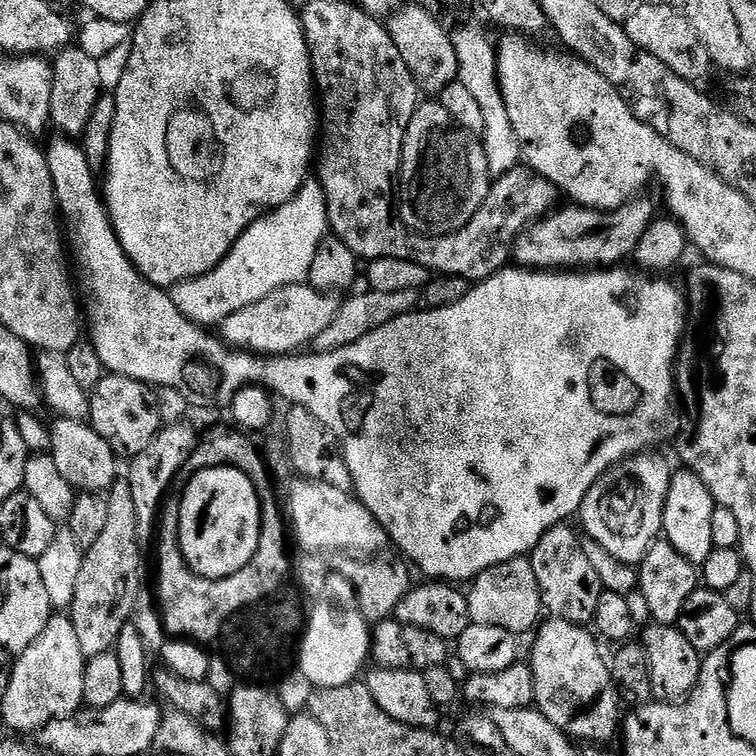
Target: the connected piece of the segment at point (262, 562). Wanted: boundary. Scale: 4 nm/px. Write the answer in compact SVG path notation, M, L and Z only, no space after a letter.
M239 427L232 428L212 428L208 433L199 437L196 449L190 454L190 458L182 466L179 474L181 481L187 482L193 476L197 476L204 468L209 467L210 462L216 466L234 466L242 470L254 482L256 491L260 493L260 537L258 538L258 550L254 558L238 574L227 576L221 580L211 580L202 578L190 570L186 558L180 549L180 497L181 493L176 490L169 491L168 495L162 501L162 507L158 513L158 532L160 528L160 537L156 540L156 592L160 595L160 612L164 615L164 628L172 638L187 638L193 642L205 642L212 640L224 632L224 624L236 612L249 608L254 602L265 600L271 592L278 592L285 587L287 578L294 568L294 560L290 555L288 557L288 540L290 544L290 524L286 519L285 509L282 507L282 500L276 497L276 488L272 485L272 476L268 473L268 464L264 461L262 453L256 449L256 444L249 433L241 430Z

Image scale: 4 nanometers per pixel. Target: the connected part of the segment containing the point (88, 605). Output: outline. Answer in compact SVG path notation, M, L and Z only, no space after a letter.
M117 479L107 493L109 504L106 526L102 534L83 553L70 615L82 654L86 658L113 651L118 634L133 619L136 599L140 596L140 523L134 510L134 494L130 494L127 479Z

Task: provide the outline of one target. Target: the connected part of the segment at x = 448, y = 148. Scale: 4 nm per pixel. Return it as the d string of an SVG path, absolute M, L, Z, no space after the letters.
M439 102L421 103L414 118L410 118L410 126L404 131L404 153L400 159L398 211L404 225L413 232L430 236L447 236L458 231L470 222L470 218L474 218L474 214L478 214L482 202L486 202L493 179L483 139L459 128Z

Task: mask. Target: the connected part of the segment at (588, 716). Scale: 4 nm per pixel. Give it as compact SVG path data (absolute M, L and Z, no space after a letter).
M556 617L547 620L535 633L537 636L530 657L535 678L535 707L574 740L609 743L608 740L619 733L622 711L615 676L609 661L602 656L599 639L585 625Z

